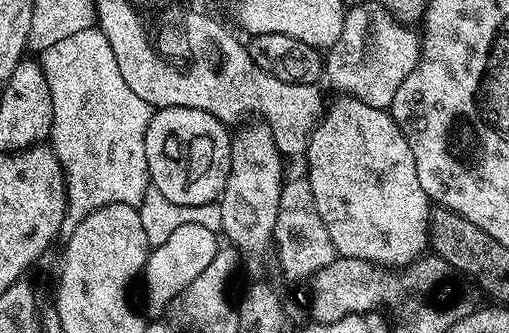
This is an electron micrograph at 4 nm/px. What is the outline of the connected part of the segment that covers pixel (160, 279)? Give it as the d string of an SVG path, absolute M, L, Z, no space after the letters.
M184 224L175 229L162 245L149 250L148 264L142 272L142 283L144 279L144 299L150 310L167 312L172 299L178 297L194 281L194 277L213 260L218 248L216 240L218 235L206 229L204 225Z

